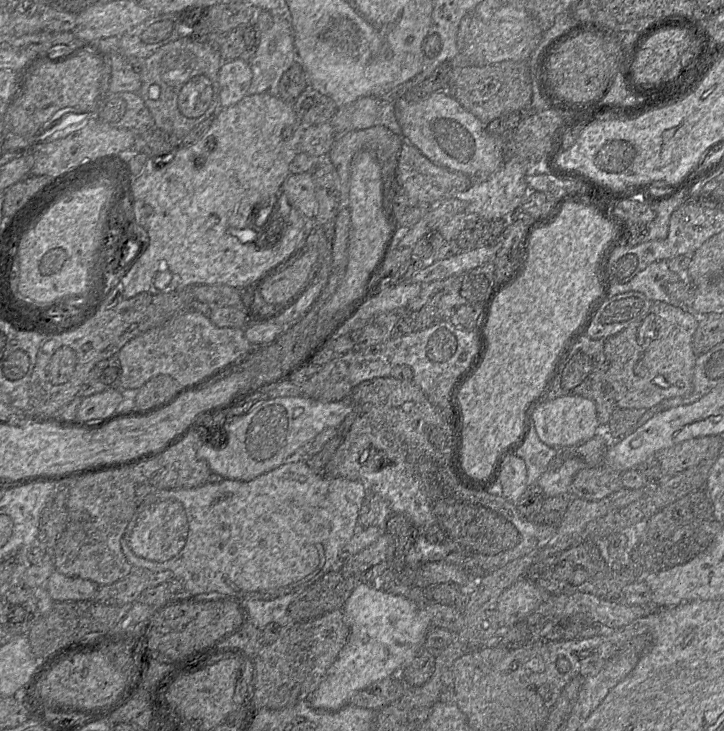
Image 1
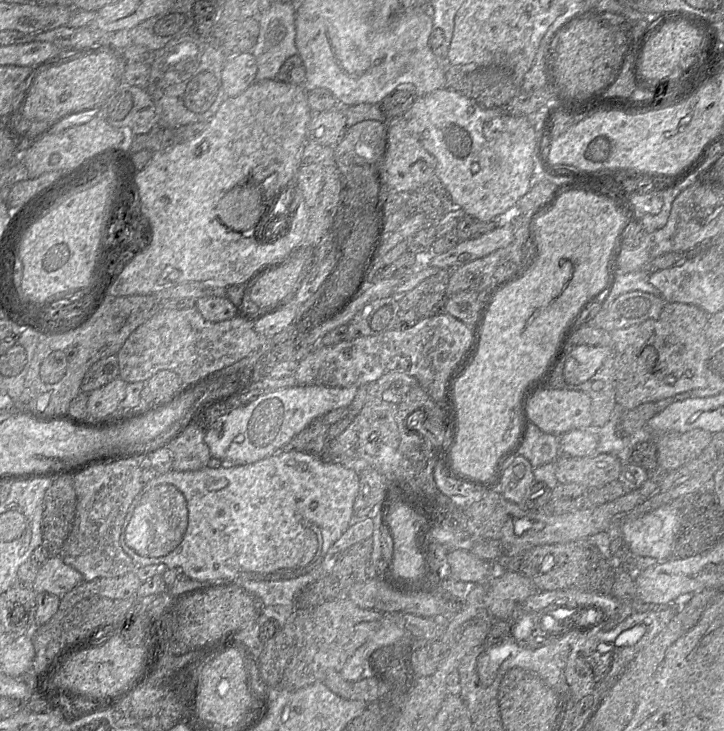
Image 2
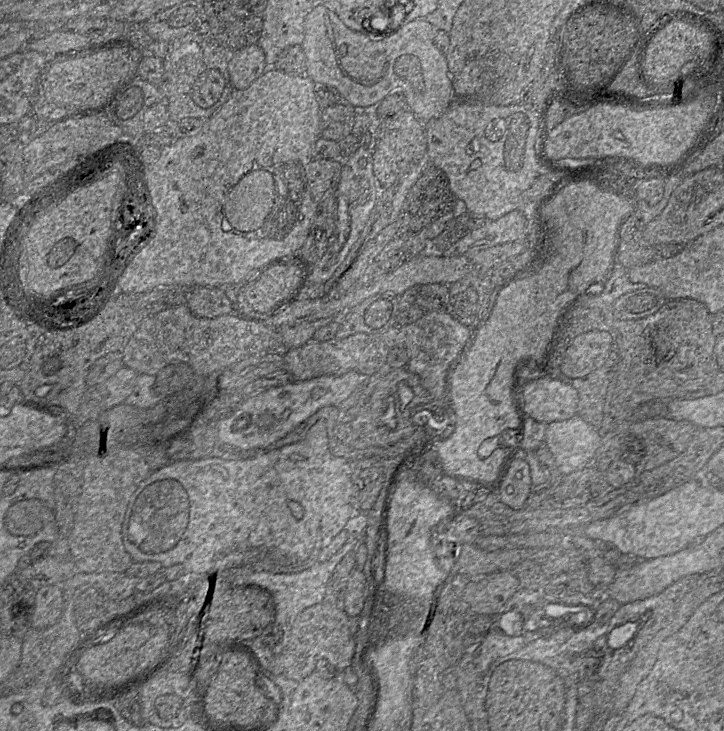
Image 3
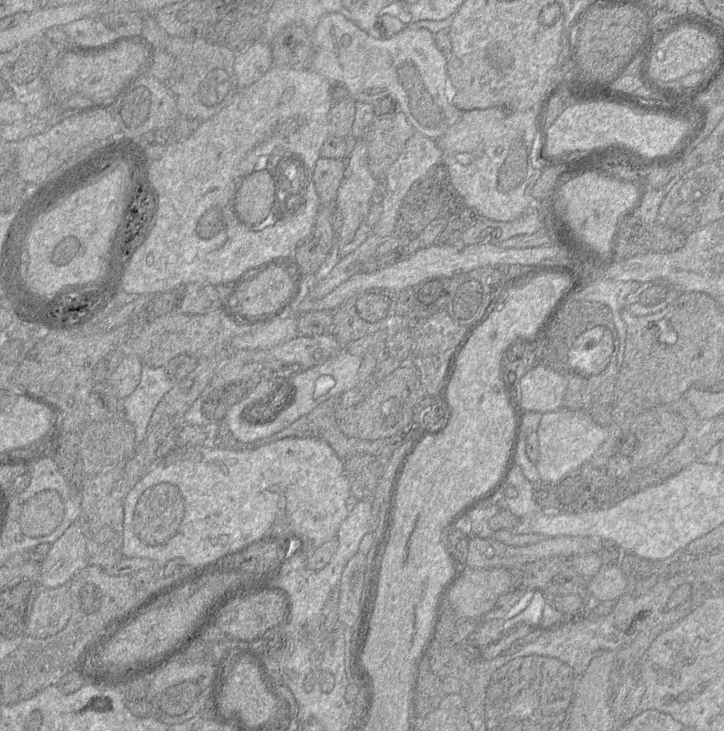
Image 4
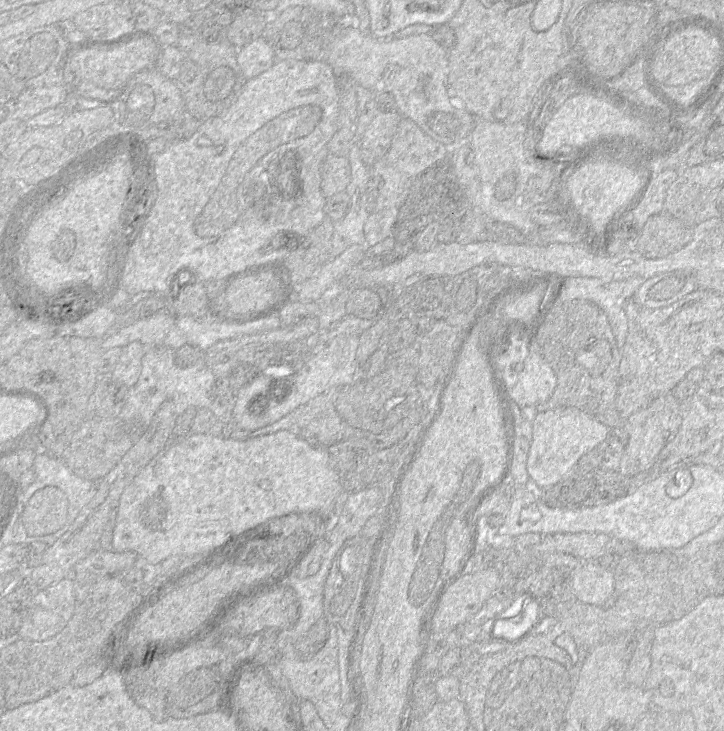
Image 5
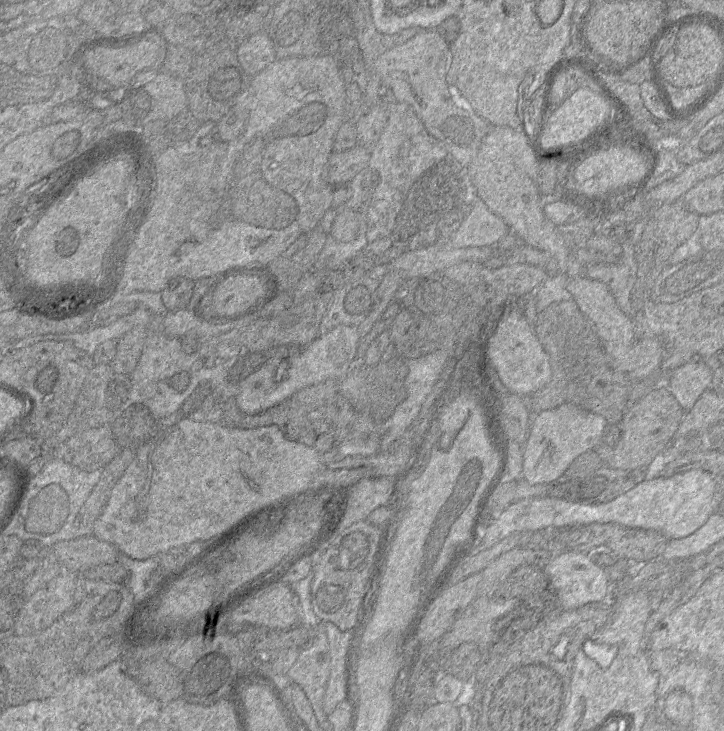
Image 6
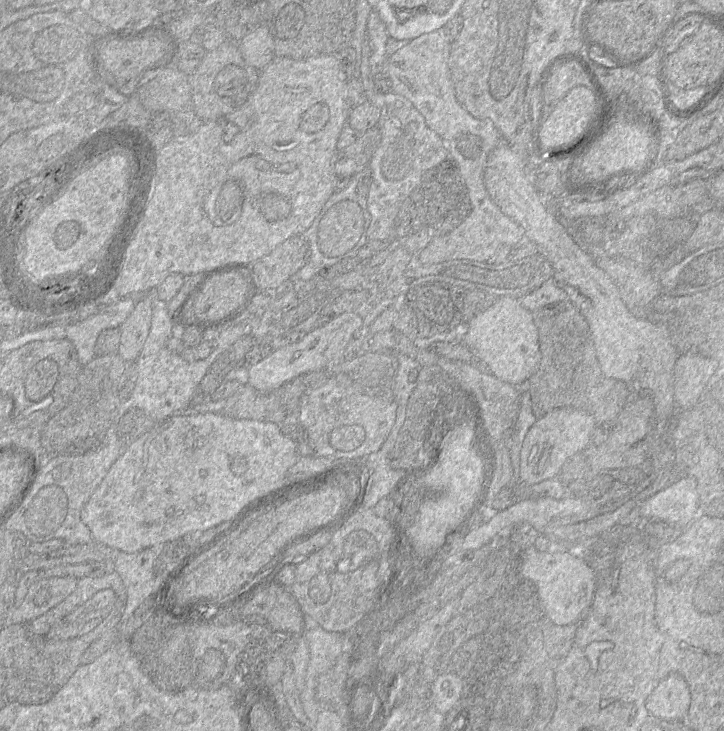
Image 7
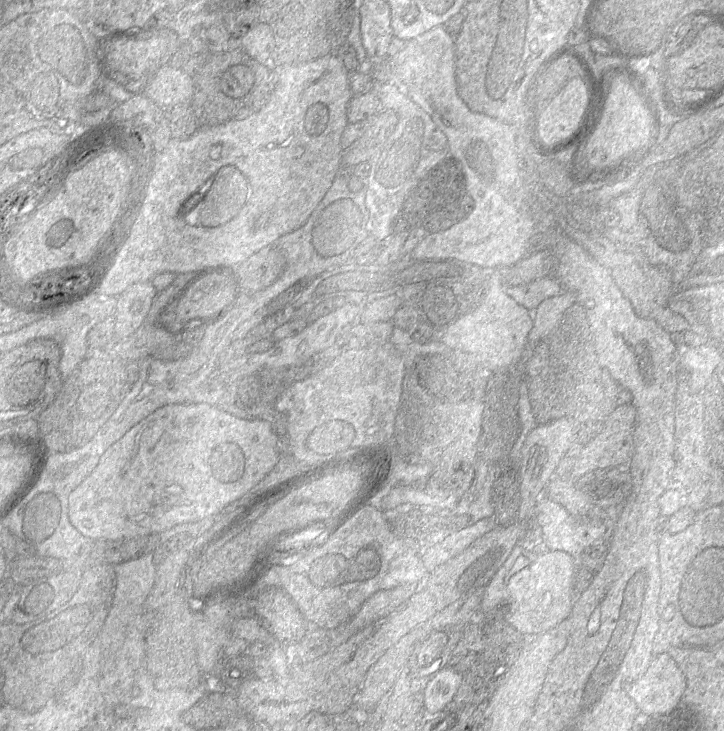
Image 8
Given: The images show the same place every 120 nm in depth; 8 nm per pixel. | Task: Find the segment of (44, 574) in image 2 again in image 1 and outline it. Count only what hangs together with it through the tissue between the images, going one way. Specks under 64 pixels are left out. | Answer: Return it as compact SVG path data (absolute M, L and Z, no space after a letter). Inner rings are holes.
M55 570L45 583L54 602L90 600L100 585L92 580L70 577Z

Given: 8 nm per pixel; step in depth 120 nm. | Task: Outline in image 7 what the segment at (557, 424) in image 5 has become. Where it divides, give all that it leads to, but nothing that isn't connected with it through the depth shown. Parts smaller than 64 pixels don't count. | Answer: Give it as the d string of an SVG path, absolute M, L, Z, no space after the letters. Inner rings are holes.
M571 407L555 409L537 419L528 431L522 446L519 482L533 485L556 478L563 464L588 445L590 434L596 424L591 413Z

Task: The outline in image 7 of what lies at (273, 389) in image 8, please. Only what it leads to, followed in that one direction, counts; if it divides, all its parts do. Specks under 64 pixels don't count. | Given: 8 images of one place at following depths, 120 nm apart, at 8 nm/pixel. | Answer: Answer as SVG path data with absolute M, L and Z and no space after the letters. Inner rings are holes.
M323 370L301 374L267 393L259 392L249 384L241 384L241 386L226 399L223 413L237 419L253 419L275 423L281 432L290 439L304 440L305 429L300 422L301 398L306 392L325 384L330 377L331 372Z

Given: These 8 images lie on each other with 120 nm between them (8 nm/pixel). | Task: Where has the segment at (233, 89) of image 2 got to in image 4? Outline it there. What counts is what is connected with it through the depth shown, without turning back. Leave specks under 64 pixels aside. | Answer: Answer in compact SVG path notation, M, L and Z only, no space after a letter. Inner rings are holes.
M259 40L244 52L236 54L234 73L238 90L259 80L272 66L272 50L268 42Z

